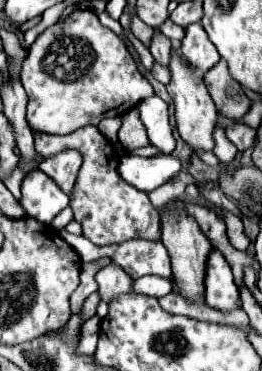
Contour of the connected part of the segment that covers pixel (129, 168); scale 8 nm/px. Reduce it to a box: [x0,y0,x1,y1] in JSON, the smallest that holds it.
[119,153,181,191]

